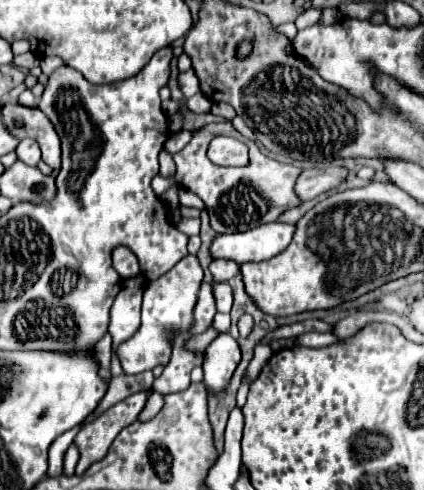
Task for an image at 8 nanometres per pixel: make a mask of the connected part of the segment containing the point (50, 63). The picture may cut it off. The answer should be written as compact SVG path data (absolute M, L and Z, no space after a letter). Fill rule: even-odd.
M45 56L45 58L42 58L40 61L41 70L47 76L62 65L63 61L58 56Z

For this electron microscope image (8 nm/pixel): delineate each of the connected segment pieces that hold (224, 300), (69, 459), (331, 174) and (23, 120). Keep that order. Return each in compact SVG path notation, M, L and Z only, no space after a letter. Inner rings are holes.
M227 282L213 284L213 296L215 296L215 302L217 302L217 310L223 312L223 314L229 314L231 304L233 304L233 294L231 294L229 284Z
M71 444L65 452L65 472L73 472L73 468L77 466L77 460L79 460L79 450L75 444Z
M311 168L311 170L303 170L297 178L297 184L295 184L295 194L301 202L307 202L307 200L313 200L317 198L319 194L339 186L343 180L345 180L345 174L347 170L345 168L325 168L325 170L319 170L319 168Z
M5 104L1 110L1 118L9 132L17 136L19 140L23 138L33 138L43 156L41 160L51 166L55 172L61 168L61 142L59 136L49 124L49 118L39 110L39 108L25 108L21 104Z

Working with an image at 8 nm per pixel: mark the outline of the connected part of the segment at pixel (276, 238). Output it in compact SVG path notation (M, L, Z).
M269 222L239 234L221 234L211 246L213 258L227 258L233 262L261 262L277 256L289 246L295 234L293 224Z

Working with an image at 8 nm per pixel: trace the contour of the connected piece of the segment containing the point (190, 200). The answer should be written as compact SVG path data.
M185 188L179 190L179 198L181 198L181 206L189 206L189 208L197 208L197 210L205 208L203 200L197 194L193 194L193 192L185 190Z

